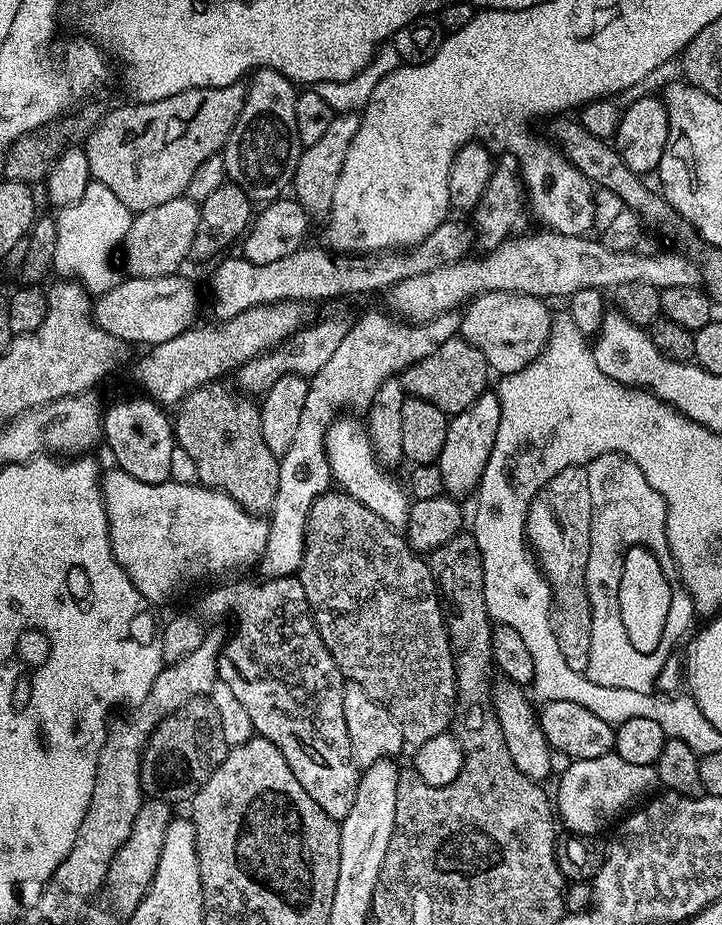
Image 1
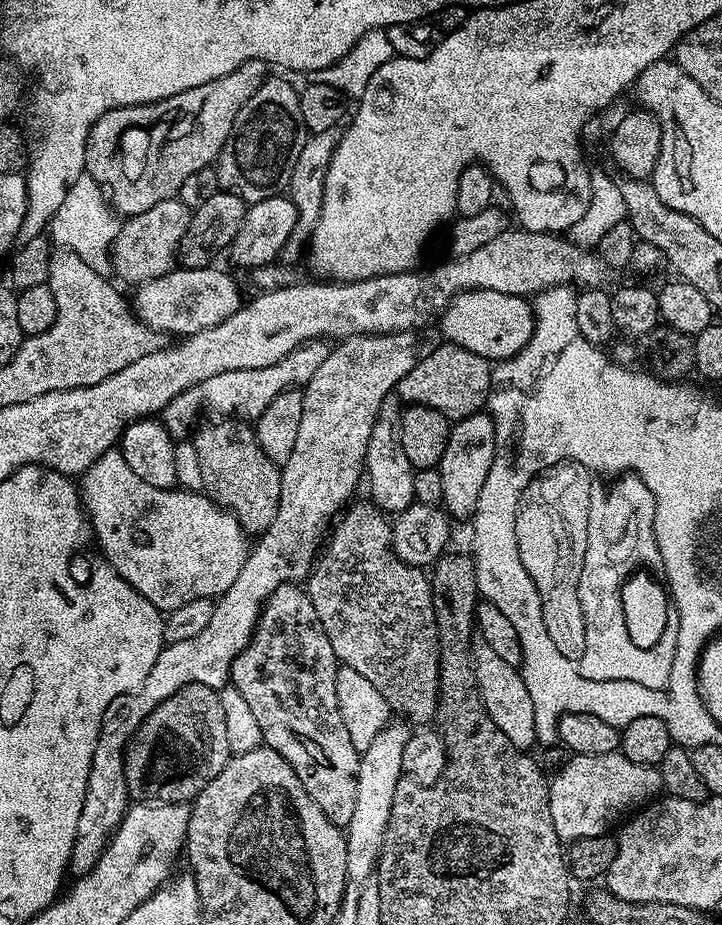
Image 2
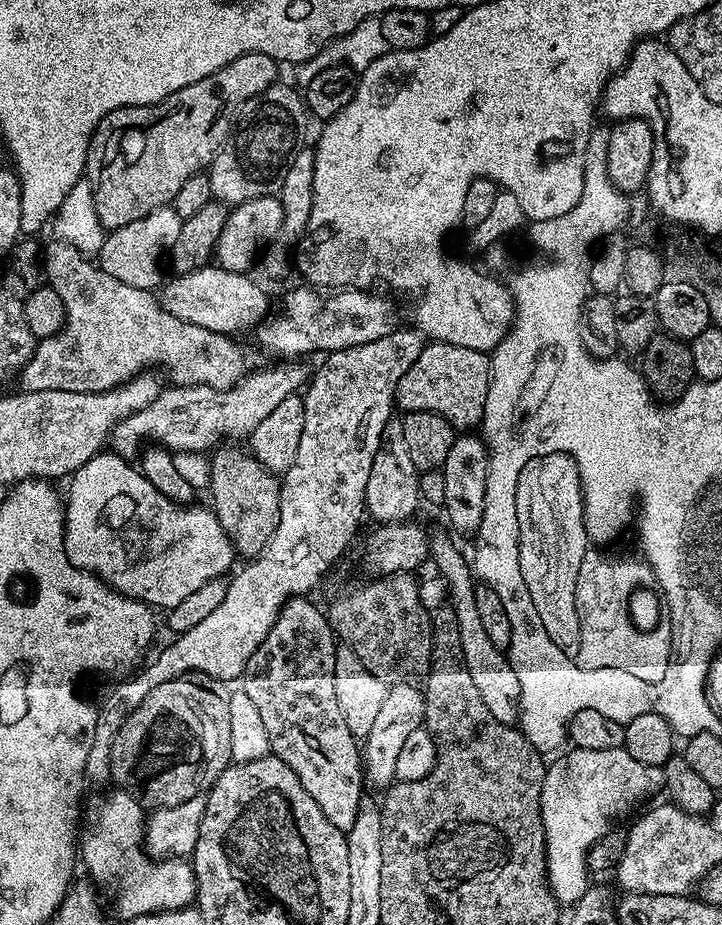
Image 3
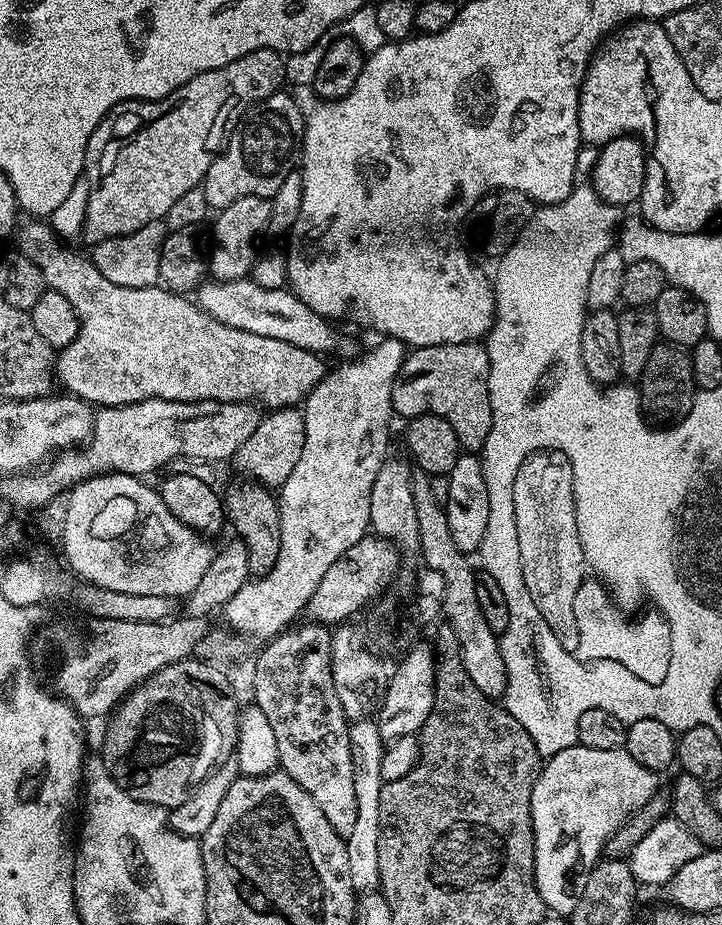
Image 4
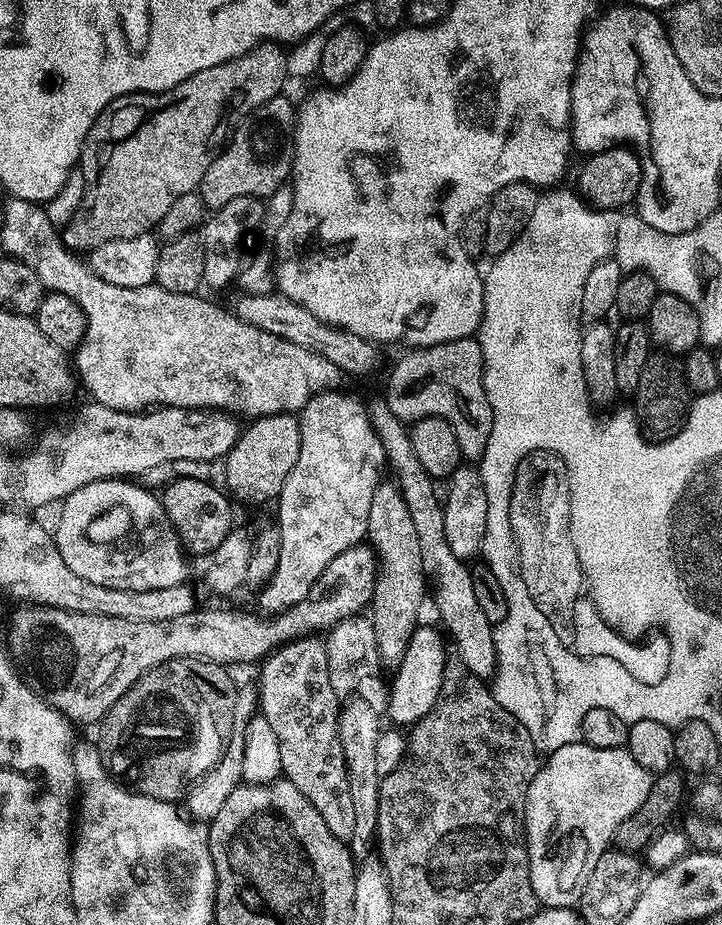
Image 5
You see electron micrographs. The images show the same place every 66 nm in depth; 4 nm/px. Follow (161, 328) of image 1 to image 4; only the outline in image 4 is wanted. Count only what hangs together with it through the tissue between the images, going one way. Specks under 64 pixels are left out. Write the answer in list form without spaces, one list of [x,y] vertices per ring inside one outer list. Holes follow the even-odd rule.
[[[251,278],[243,280],[225,280],[223,282],[205,282],[196,289],[194,293],[195,303],[200,305],[200,309],[206,314],[210,314],[218,322],[226,326],[234,326],[238,330],[250,330],[252,334],[262,334],[266,338],[278,338],[282,342],[290,342],[290,346],[298,346],[307,352],[325,354],[324,352],[333,352],[340,356],[341,361],[347,362],[355,360],[361,355],[362,347],[352,336],[339,336],[334,329],[328,326],[329,321],[320,316],[306,302],[302,302],[287,287],[278,290],[262,290]]]

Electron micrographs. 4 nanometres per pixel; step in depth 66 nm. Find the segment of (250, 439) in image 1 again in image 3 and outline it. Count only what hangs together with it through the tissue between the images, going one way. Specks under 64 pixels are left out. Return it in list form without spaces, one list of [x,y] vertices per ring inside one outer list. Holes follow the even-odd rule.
[[[221,446],[211,453],[212,481],[207,491],[212,495],[211,511],[220,519],[222,530],[226,530],[232,539],[232,546],[244,558],[257,558],[264,552],[265,546],[274,538],[280,521],[280,480],[273,473],[266,471],[251,451],[240,449],[240,446]]]

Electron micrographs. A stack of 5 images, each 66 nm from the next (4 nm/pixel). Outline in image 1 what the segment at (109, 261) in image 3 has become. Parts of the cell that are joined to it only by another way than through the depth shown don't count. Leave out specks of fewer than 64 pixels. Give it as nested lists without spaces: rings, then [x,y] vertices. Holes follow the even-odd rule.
[[[187,195],[174,198],[170,202],[162,202],[162,206],[154,206],[154,210],[137,212],[132,217],[132,225],[122,245],[124,264],[128,267],[127,275],[138,278],[162,278],[174,276],[192,255],[194,234],[198,230],[200,205],[189,200]]]

